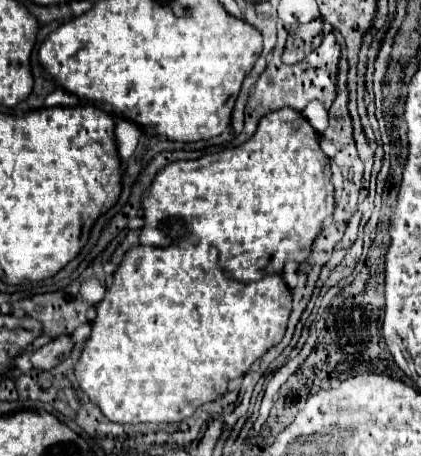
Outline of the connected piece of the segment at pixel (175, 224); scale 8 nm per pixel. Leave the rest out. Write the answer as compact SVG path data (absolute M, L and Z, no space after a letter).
M281 108L281 110L269 112L267 116L263 116L263 120L259 120L259 124L257 124L255 134L245 144L241 144L237 148L221 150L217 154L207 154L207 156L197 158L197 160L179 160L179 162L173 162L173 164L167 164L165 168L161 168L155 174L149 190L145 190L141 196L141 212L143 212L143 220L145 220L141 234L139 234L141 246L175 246L181 242L193 242L193 244L209 242L219 250L219 260L221 260L223 272L231 274L231 278L237 282L253 282L253 280L259 280L267 274L281 274L285 262L307 260L307 256L311 252L311 244L313 244L315 236L321 232L323 220L331 218L331 214L333 214L333 184L331 184L329 158L319 148L317 132L309 126L309 122L301 116L301 112Z

